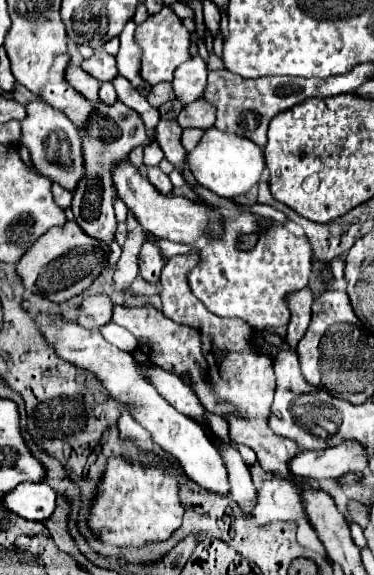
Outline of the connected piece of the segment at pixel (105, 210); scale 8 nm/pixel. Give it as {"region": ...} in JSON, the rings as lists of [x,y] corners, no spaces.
{"region":[[[98,100],[94,104],[94,116],[86,120],[86,128],[80,128],[80,140],[82,140],[82,154],[86,160],[86,176],[78,182],[78,188],[72,192],[74,218],[86,234],[110,244],[116,232],[116,216],[114,216],[116,196],[110,168],[114,168],[118,160],[126,160],[128,154],[134,150],[134,144],[142,146],[148,140],[146,128],[138,112],[128,108],[124,102],[116,100],[114,104],[106,104]]]}

